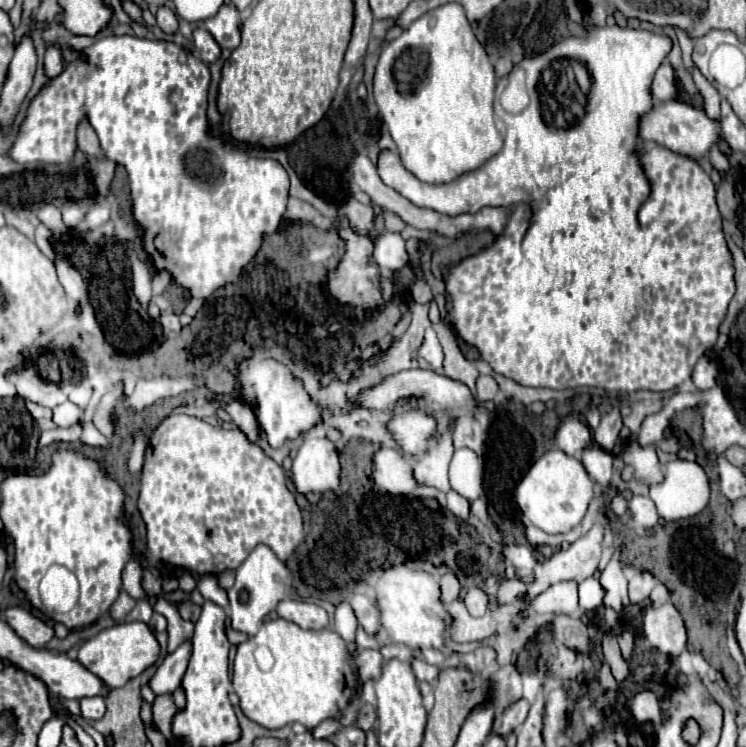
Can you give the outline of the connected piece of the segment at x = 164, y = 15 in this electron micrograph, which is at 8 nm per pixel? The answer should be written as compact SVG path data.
M160 7L156 13L156 21L158 27L166 33L166 35L174 35L178 33L178 17L170 7Z

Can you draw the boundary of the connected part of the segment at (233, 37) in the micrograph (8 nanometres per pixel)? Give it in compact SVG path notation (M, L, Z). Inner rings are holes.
M232 3L222 5L214 17L204 21L204 25L222 49L236 49L238 47L242 19L240 19L238 9Z

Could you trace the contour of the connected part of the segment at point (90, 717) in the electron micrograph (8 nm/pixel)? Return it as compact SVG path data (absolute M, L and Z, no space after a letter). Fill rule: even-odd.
M100 695L84 697L80 701L80 709L82 709L82 717L86 721L94 721L94 719L100 719L106 713L106 703L104 703L104 699Z

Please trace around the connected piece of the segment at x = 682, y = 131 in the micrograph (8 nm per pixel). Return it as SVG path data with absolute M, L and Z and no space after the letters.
M666 101L666 103L654 103L652 111L644 113L638 121L638 139L640 141L656 141L658 145L688 155L692 159L704 157L708 149L718 141L720 137L720 125L706 117L702 109L694 109L686 103L678 101Z

